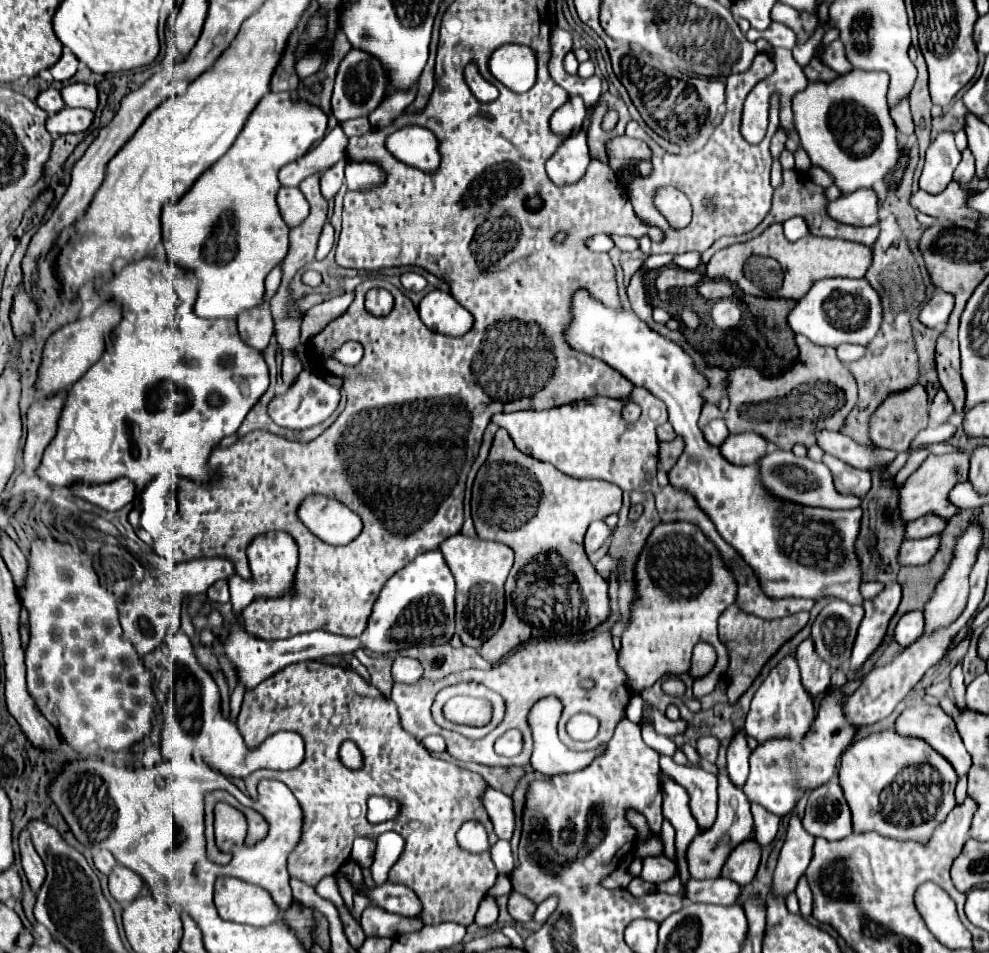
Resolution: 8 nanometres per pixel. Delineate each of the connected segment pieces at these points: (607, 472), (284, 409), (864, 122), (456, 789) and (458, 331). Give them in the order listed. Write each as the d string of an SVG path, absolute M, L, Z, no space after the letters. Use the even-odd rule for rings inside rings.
M634 387L628 399L642 407L642 415L636 423L626 423L622 419L626 401L610 397L582 399L548 411L498 413L492 417L492 421L512 435L520 451L552 463L570 477L602 479L620 485L622 491L658 491L656 465L660 441L656 427L666 423L668 413L660 399L640 387Z
M302 371L298 381L290 387L288 393L278 395L270 403L270 417L276 425L286 429L310 429L322 421L326 421L340 403L340 389L332 387L324 381L322 375L316 375L314 371Z
M854 69L832 83L808 83L806 91L792 101L796 131L812 165L828 171L844 193L874 187L898 163L898 129L890 117L886 93L884 71Z
M310 660L310 663L288 665L282 670L284 671L278 671L276 675L264 679L260 685L250 689L250 693L246 693L236 725L248 747L258 747L260 741L264 741L268 735L280 729L292 729L304 735L306 759L300 767L296 767L296 771L254 771L244 779L250 797L258 795L256 785L260 779L278 779L292 789L292 793L298 797L300 805L304 807L304 835L290 859L292 875L308 883L310 887L316 887L322 877L338 873L338 869L350 857L352 841L356 837L378 839L384 832L396 831L404 837L406 847L394 869L390 869L390 881L402 883L412 891L416 891L416 895L424 903L422 921L426 925L438 925L442 921L456 921L462 925L470 925L474 921L480 901L484 899L486 891L496 883L498 877L498 871L488 851L474 855L464 851L456 843L456 831L464 821L470 819L478 819L484 823L490 837L490 845L498 841L498 835L494 833L494 825L482 805L482 793L488 789L484 777L468 769L462 769L454 763L446 763L442 759L432 757L424 745L420 745L410 733L402 729L396 705L388 701L376 687L368 685L354 671L342 671L340 667L322 665L314 660ZM346 739L354 741L362 753L364 765L360 769L348 769L340 761L340 745ZM372 795L388 795L392 799L398 799L402 803L400 815L388 823L370 823L366 819L366 801Z
M440 289L430 291L420 301L418 311L428 329L450 337L464 335L474 323L472 315L450 293Z

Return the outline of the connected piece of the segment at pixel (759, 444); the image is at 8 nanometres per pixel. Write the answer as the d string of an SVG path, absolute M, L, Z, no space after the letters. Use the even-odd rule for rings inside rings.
M748 431L748 433L730 435L720 449L722 449L722 455L730 463L752 465L764 457L764 453L768 449L768 441L762 435Z

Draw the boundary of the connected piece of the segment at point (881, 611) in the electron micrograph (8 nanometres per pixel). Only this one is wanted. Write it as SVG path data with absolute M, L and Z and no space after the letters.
M898 583L886 585L886 589L874 599L864 601L864 619L858 627L858 635L852 649L852 671L856 673L870 655L882 645L890 619L894 617L902 599L902 588Z

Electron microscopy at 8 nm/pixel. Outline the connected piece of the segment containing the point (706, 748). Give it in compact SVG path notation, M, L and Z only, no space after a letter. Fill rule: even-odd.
M702 735L698 739L698 745L696 745L700 757L704 761L710 761L710 763L716 763L716 757L718 757L718 749L720 749L720 739L714 737L714 735Z

